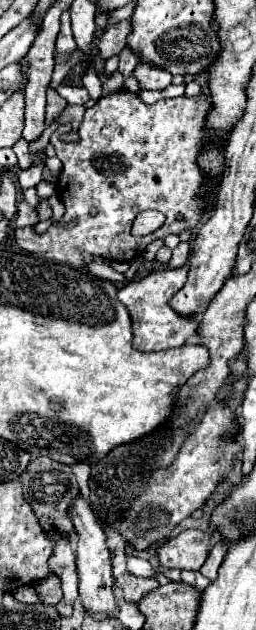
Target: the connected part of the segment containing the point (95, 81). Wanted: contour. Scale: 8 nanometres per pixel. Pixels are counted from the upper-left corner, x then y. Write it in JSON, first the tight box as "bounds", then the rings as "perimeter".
{"bounds":[82,65,102,101],"perimeter":[[[90,65],[86,74],[82,76],[82,84],[89,92],[91,99],[97,101],[102,95],[102,81],[95,69],[94,65]]]}

